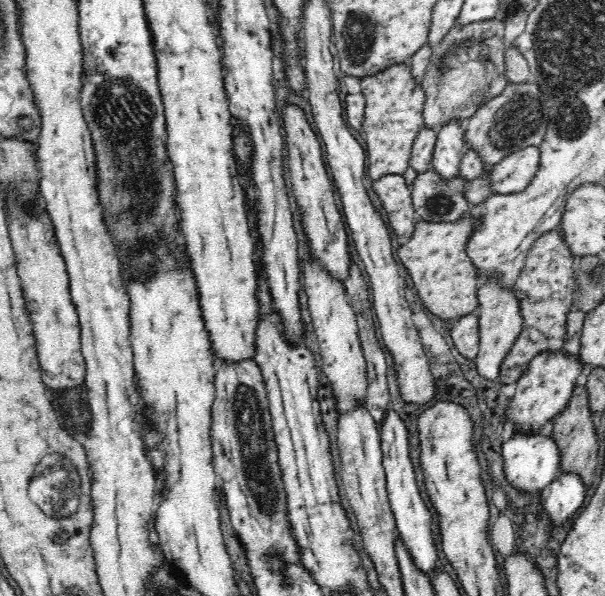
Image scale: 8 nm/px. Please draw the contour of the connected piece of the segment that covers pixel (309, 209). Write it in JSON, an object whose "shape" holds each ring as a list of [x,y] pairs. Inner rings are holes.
{"shape":[[[287,104],[282,110],[282,124],[285,130],[285,142],[287,142],[287,157],[289,157],[289,172],[291,184],[296,200],[297,211],[301,218],[301,226],[305,235],[310,259],[315,259],[317,265],[323,267],[323,271],[337,279],[345,286],[351,266],[351,256],[347,248],[347,229],[337,200],[335,200],[334,185],[327,174],[325,160],[323,160],[322,146],[315,130],[305,118],[305,112],[297,104]]]}

